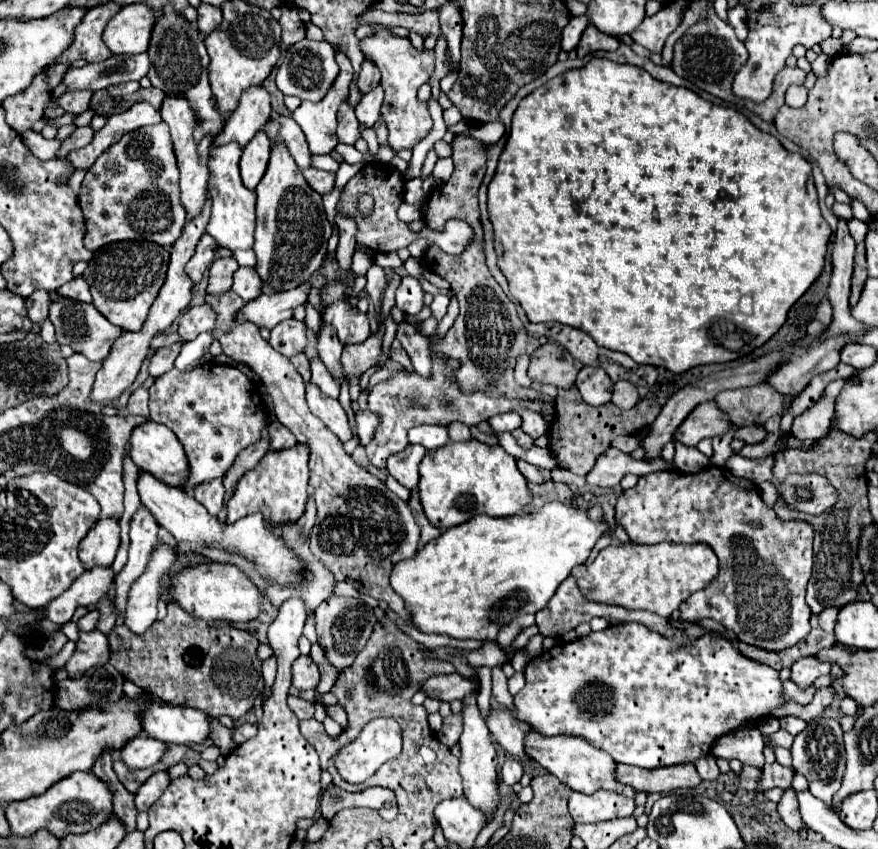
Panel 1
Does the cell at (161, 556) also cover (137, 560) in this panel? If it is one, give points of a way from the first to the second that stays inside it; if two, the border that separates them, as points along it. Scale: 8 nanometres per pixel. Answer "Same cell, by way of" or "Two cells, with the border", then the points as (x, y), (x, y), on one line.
Two cells, with the border (122, 621), (125, 617), (130, 589), (144, 572), (150, 553), (158, 539)

